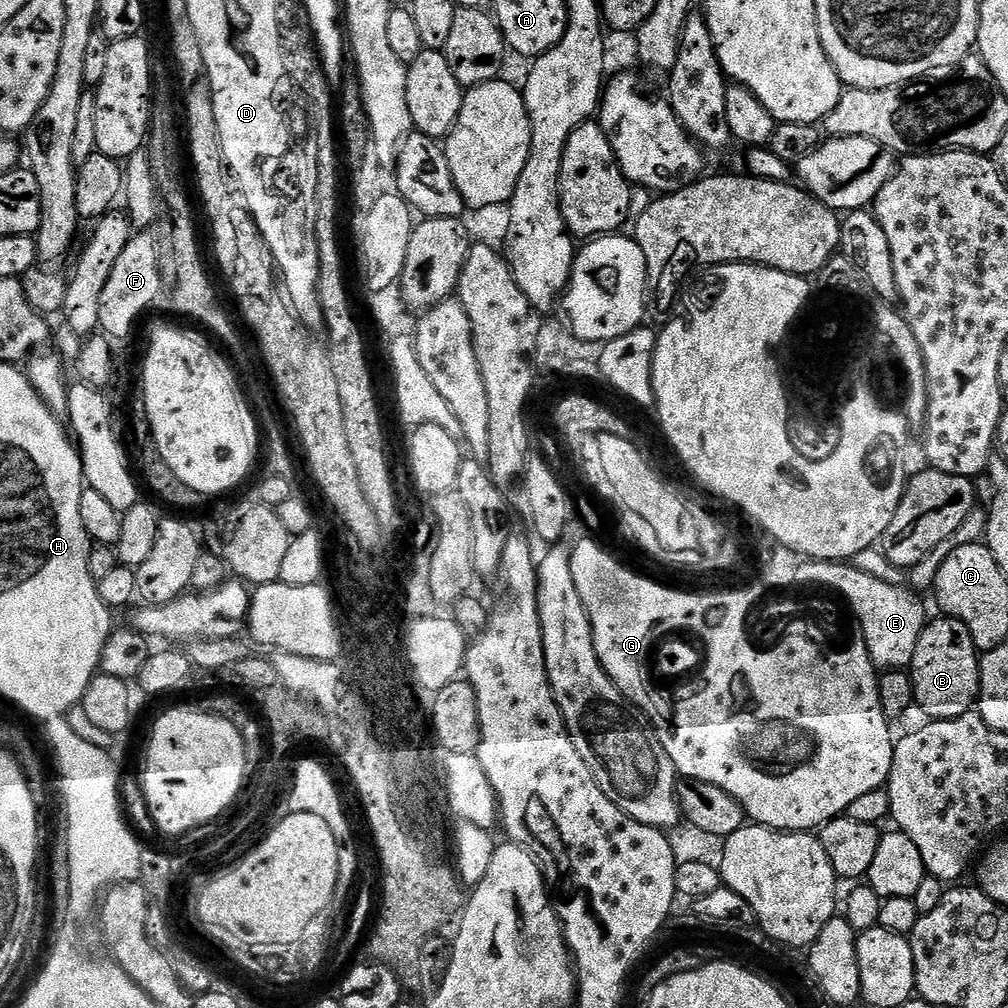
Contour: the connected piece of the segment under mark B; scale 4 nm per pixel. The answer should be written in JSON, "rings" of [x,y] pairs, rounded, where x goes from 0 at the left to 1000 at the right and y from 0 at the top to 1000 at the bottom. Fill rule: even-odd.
{"rings":[[[932,613],[918,618],[907,645],[903,660],[903,670],[908,697],[918,706],[918,711],[926,714],[945,714],[965,705],[972,689],[973,648],[962,633],[962,625],[954,617],[943,613]]]}

